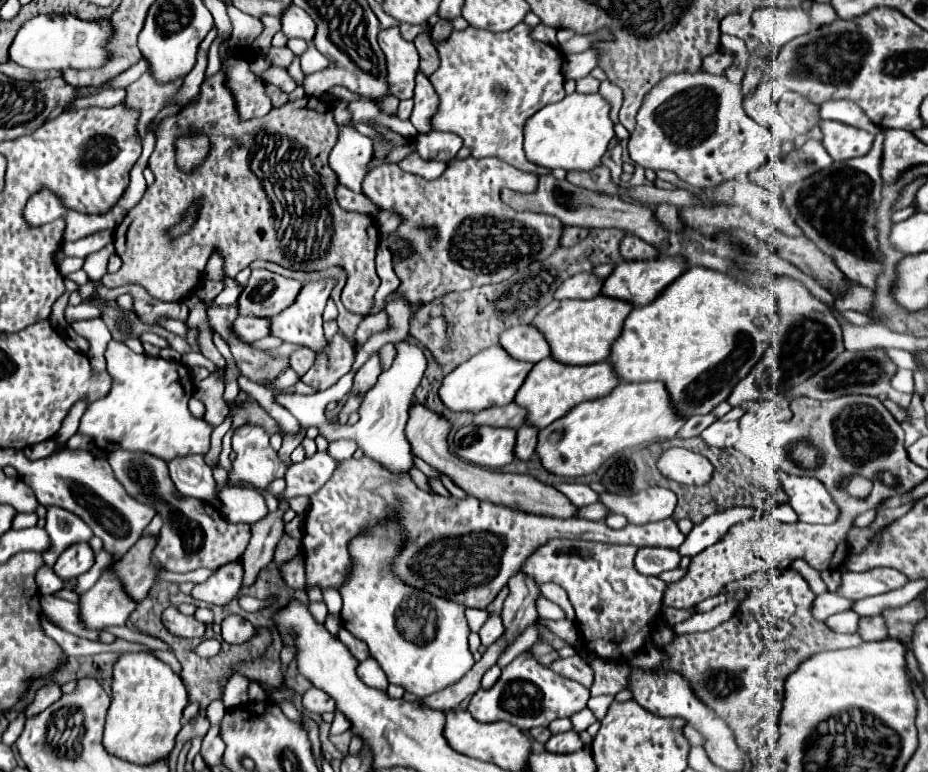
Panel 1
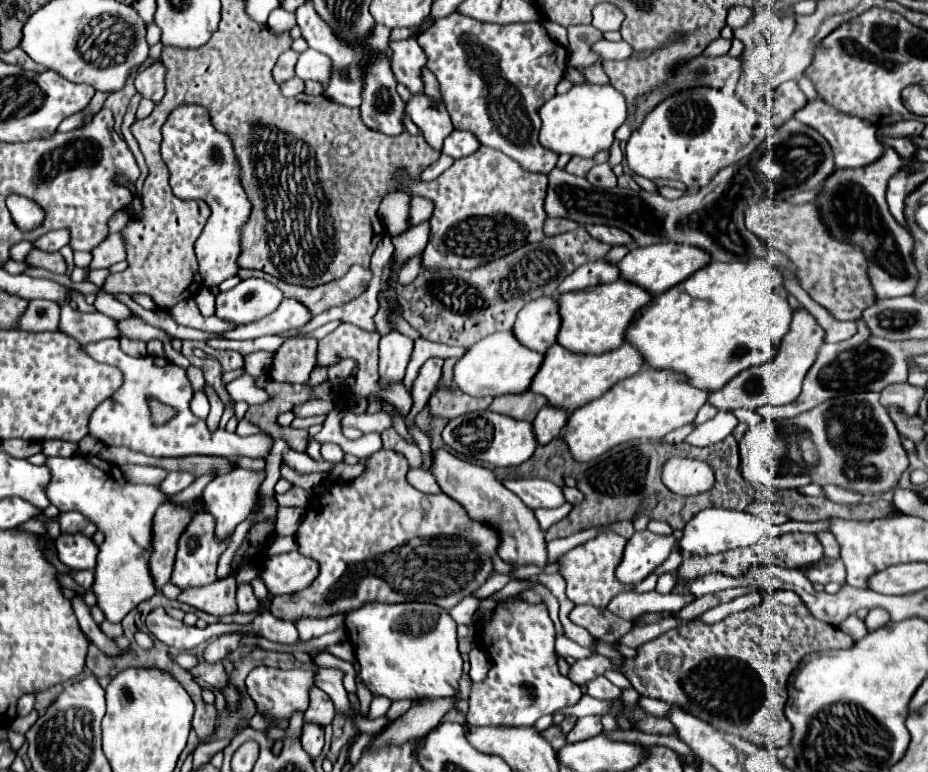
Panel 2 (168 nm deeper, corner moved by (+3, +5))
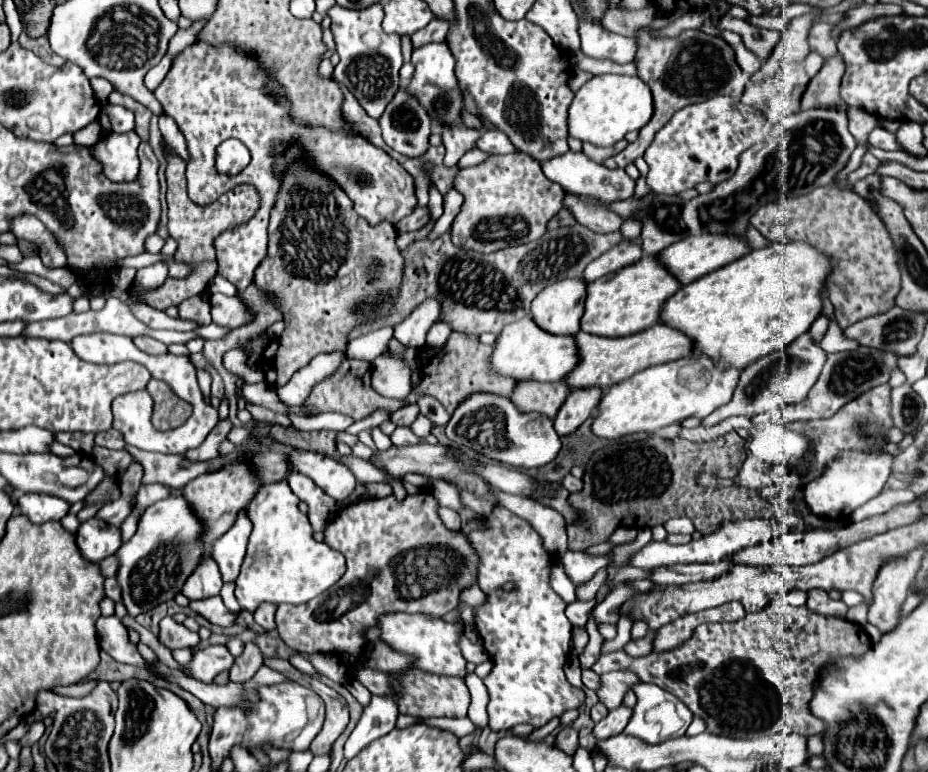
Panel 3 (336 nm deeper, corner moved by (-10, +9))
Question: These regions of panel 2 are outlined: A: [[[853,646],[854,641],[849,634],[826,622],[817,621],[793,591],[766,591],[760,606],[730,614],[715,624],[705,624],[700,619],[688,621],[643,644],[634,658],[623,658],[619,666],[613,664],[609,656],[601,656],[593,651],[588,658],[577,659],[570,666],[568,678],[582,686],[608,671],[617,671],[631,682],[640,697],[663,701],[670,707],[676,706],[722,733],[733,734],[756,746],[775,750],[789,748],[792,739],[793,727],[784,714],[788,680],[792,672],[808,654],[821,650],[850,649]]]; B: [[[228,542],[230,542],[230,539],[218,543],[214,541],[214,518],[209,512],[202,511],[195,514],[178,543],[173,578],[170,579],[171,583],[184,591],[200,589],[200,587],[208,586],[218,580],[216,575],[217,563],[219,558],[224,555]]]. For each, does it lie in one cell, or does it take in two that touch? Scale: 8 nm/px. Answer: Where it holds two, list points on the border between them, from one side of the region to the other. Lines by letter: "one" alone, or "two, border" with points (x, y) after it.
A: one
B: one

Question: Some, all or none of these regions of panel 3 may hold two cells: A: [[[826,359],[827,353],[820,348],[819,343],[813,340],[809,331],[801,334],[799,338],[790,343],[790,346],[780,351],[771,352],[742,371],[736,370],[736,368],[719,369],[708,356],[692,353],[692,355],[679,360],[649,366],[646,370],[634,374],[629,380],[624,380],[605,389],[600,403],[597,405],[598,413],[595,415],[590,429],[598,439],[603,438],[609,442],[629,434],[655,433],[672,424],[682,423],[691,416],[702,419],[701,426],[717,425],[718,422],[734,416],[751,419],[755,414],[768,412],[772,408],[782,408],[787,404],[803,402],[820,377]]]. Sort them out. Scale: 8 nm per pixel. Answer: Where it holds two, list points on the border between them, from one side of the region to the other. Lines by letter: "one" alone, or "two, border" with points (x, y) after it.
A: two, border (741, 371), (729, 400), (702, 419)

